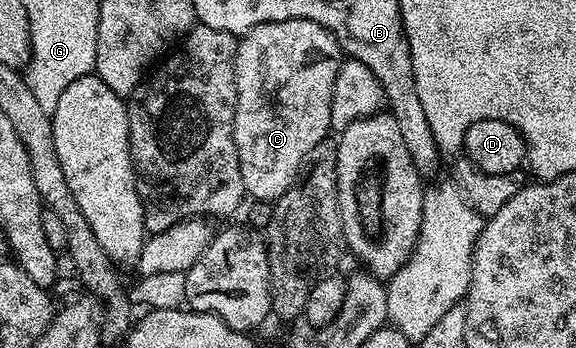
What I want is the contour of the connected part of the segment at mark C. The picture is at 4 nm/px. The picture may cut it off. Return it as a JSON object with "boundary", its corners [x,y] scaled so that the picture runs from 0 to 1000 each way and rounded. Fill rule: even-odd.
{"boundary":[[[470,57],[424,95],[410,144],[410,325],[403,394],[413,431],[424,549],[438,575],[477,580],[514,526],[545,420],[571,388],[573,293],[592,181],[594,141],[583,101],[543,57]]]}

